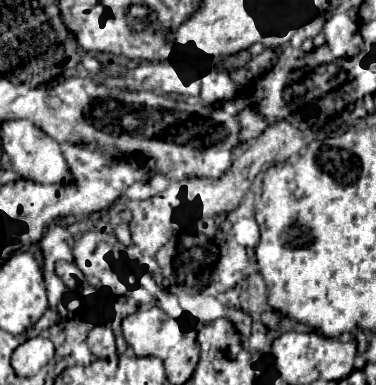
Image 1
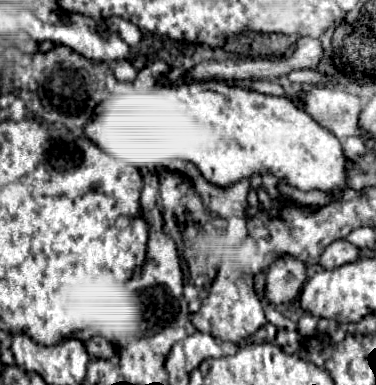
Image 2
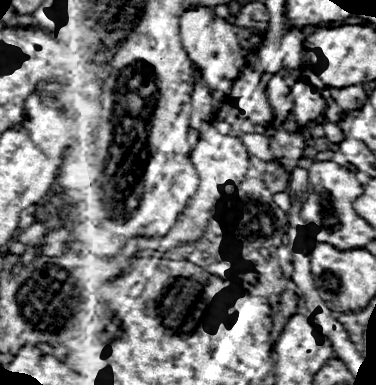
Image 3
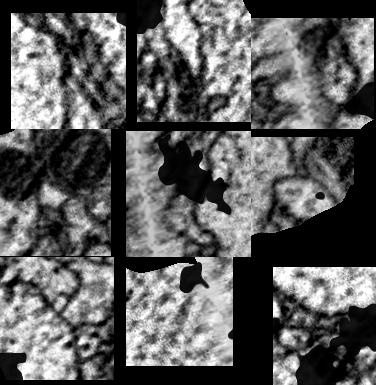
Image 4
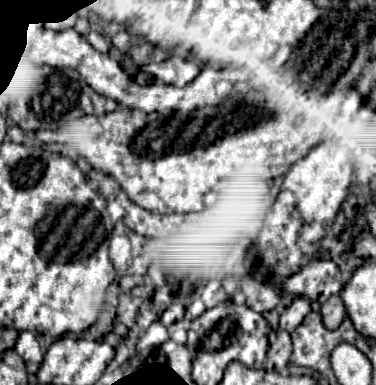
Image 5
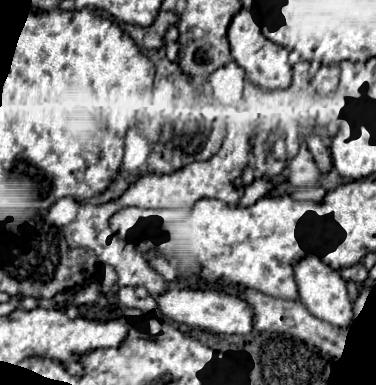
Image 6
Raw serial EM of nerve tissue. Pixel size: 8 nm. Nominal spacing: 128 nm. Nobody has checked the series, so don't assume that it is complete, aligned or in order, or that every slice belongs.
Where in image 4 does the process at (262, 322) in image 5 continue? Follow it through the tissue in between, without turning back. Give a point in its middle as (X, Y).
(53, 279)

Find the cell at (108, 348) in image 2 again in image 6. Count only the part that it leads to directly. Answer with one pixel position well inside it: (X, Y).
(173, 45)

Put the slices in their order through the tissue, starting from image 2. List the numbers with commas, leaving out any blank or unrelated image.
2, 4, 6, 1, 3, 5

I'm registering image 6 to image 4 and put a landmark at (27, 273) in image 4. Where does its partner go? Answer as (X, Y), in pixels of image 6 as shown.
(247, 30)

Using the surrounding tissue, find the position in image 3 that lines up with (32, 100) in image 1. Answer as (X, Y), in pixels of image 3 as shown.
(155, 4)

